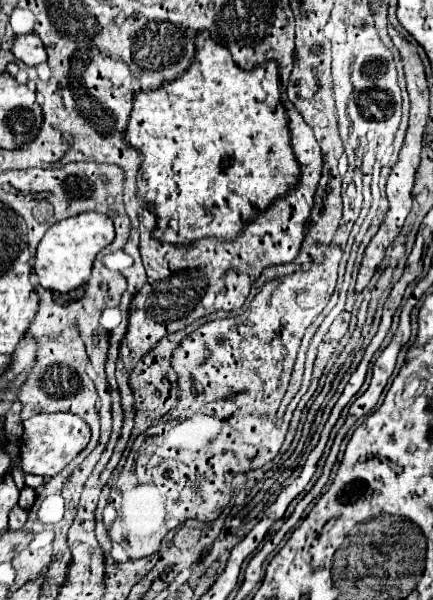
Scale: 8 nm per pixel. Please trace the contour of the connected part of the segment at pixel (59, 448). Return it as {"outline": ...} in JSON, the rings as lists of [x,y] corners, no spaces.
{"outline":[[[36,414],[24,422],[24,434],[20,440],[20,462],[26,474],[54,476],[62,472],[88,444],[90,428],[80,416],[74,414]]]}

